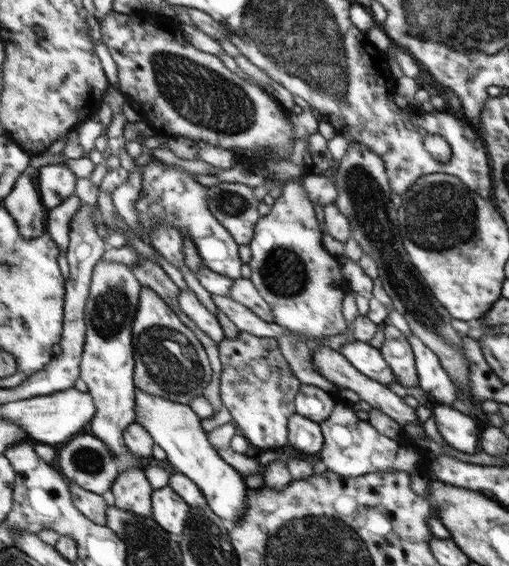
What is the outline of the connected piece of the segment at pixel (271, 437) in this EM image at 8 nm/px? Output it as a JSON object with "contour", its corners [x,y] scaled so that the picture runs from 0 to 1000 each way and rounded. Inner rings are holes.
{"contour":[[[470,585],[464,597],[428,608],[436,643],[434,707],[458,735],[456,746],[489,784],[540,795],[566,781],[566,740],[580,730],[580,700],[595,680],[548,617],[544,599]]]}

